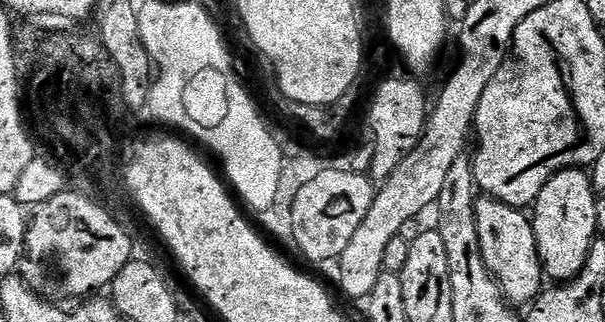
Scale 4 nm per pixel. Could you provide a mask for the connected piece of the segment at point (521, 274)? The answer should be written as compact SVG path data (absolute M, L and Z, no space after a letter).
M483 195L476 200L477 239L481 247L481 259L493 275L499 290L512 306L530 306L545 285L543 264L539 261L535 227L530 216L523 209L514 209L492 197Z

